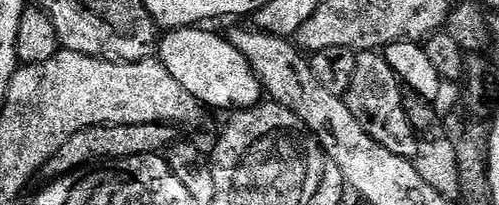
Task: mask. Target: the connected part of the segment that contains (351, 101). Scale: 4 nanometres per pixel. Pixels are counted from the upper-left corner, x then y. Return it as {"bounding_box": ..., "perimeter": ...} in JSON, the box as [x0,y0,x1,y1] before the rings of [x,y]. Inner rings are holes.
{"bounding_box":[344,51,418,160],"perimeter":[[[382,51],[357,52],[356,73],[344,98],[348,109],[352,109],[352,117],[356,117],[360,125],[364,125],[364,133],[368,133],[368,137],[405,159],[413,160],[418,154],[418,138],[404,109],[402,82],[398,80],[396,73],[392,73],[392,65],[388,65]]]}

